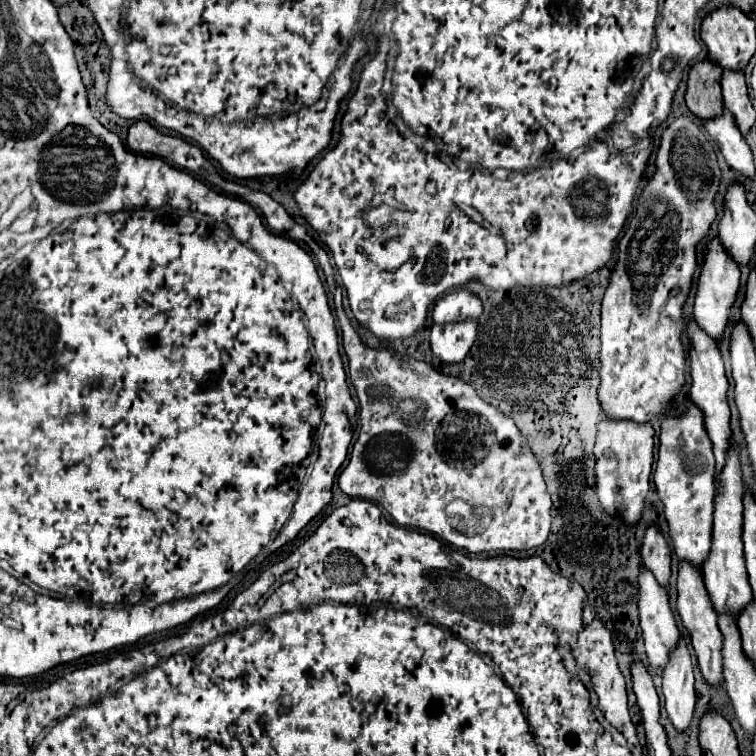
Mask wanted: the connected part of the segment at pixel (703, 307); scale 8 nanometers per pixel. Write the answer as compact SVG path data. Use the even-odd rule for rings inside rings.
M709 237L705 241L705 259L701 265L701 275L697 283L697 295L695 295L695 321L703 331L707 331L717 341L721 341L729 325L731 309L739 291L739 275L741 275L739 265L735 263L735 259L731 259L731 255L727 255L727 249L723 249L721 239Z

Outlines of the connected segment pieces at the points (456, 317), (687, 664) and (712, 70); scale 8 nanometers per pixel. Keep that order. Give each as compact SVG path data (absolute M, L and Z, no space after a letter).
M457 289L441 297L433 307L433 321L435 323L449 323L449 321L463 321L463 319L477 319L483 311L481 299L467 289Z
M681 637L677 647L671 651L671 661L663 669L663 695L665 709L673 725L683 731L689 727L695 709L695 689L693 689L693 661L685 639Z
M709 59L699 61L689 69L685 101L699 119L711 119L723 111L721 73L723 69L715 67Z

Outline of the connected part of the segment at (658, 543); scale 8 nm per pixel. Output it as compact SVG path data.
M657 525L647 527L645 537L643 537L641 557L643 557L645 567L657 577L657 581L663 587L667 587L669 577L671 577L671 549Z

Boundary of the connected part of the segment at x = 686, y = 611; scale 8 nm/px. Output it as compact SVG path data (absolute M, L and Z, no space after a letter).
M691 563L679 565L677 591L679 591L677 611L683 619L683 625L689 629L691 645L695 649L699 669L701 669L701 673L703 673L703 677L709 685L721 685L723 683L723 675L721 675L721 633L719 633L719 627L717 627L717 613L711 607L711 599L709 599L707 587L703 583L701 571L695 571L695 567L691 567Z

